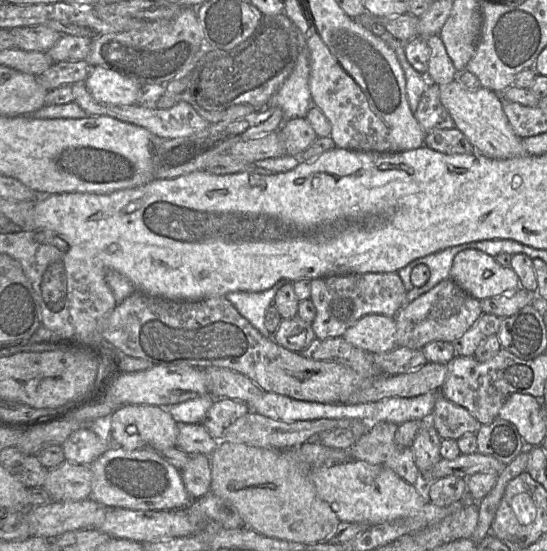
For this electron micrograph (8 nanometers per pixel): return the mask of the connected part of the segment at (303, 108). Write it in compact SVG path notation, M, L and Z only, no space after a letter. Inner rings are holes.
M306 48L301 49L295 67L280 89L273 95L269 106L279 107L285 121L303 118L313 106L310 88L310 61Z

